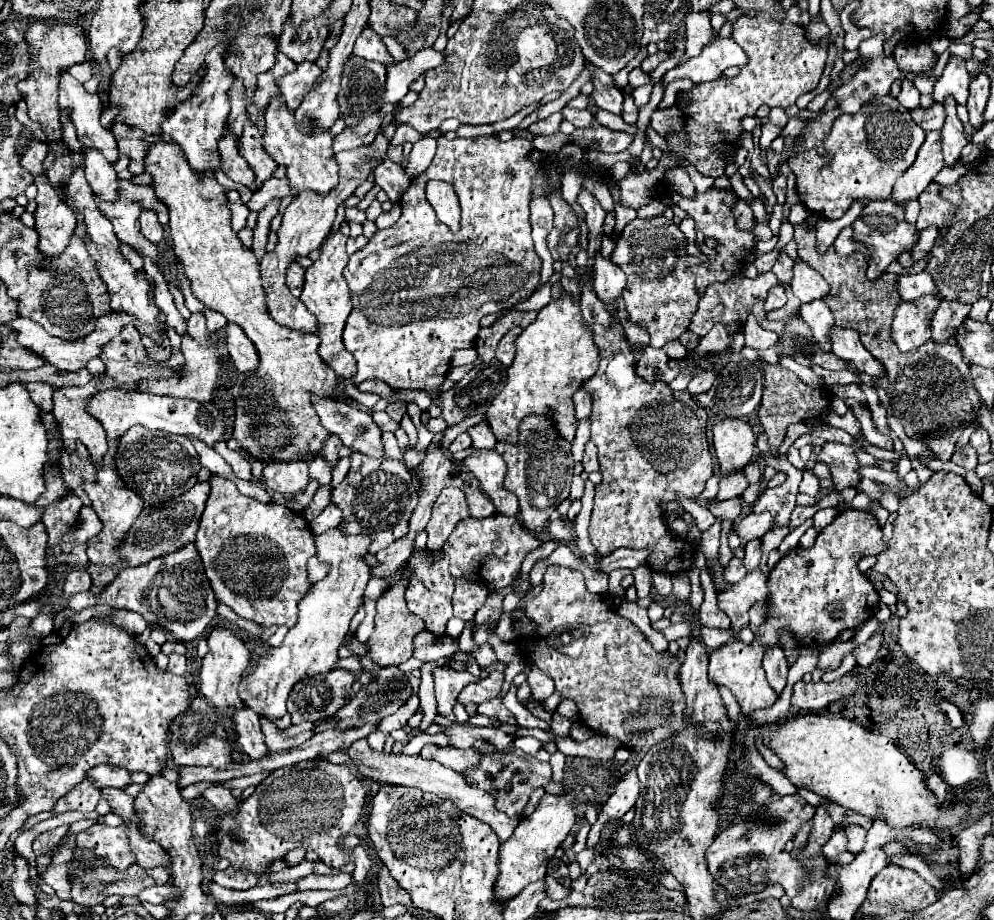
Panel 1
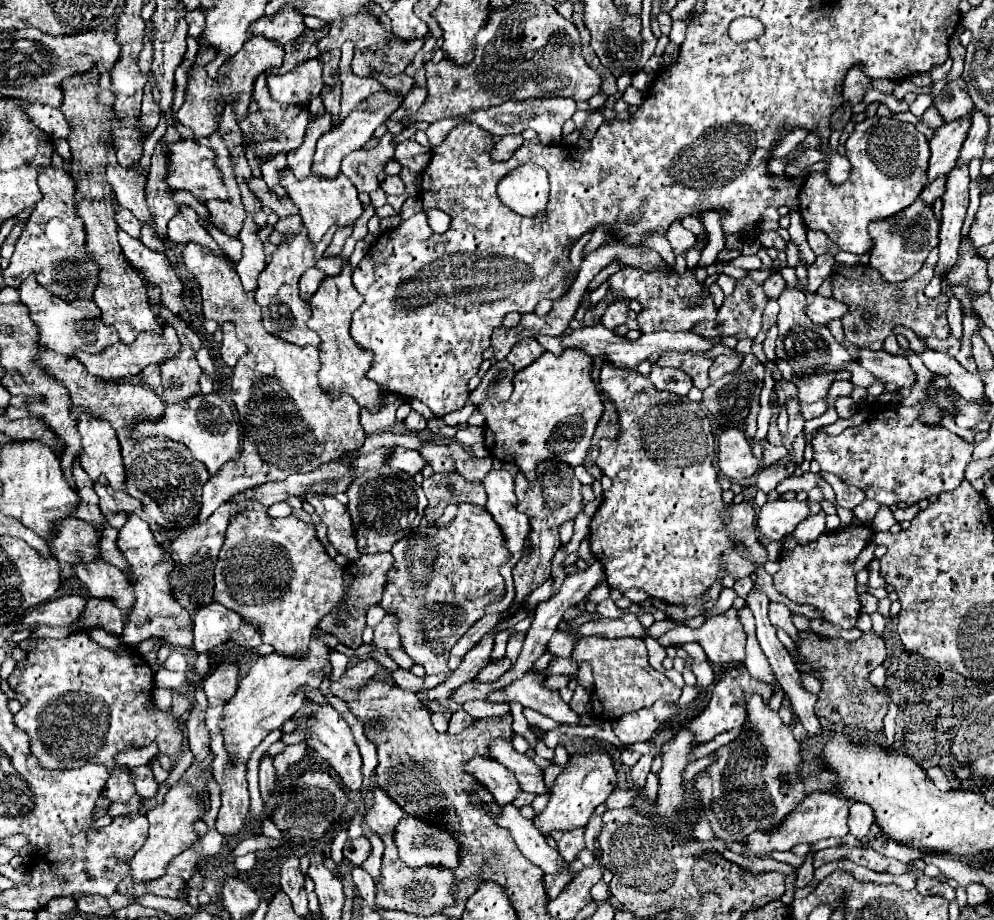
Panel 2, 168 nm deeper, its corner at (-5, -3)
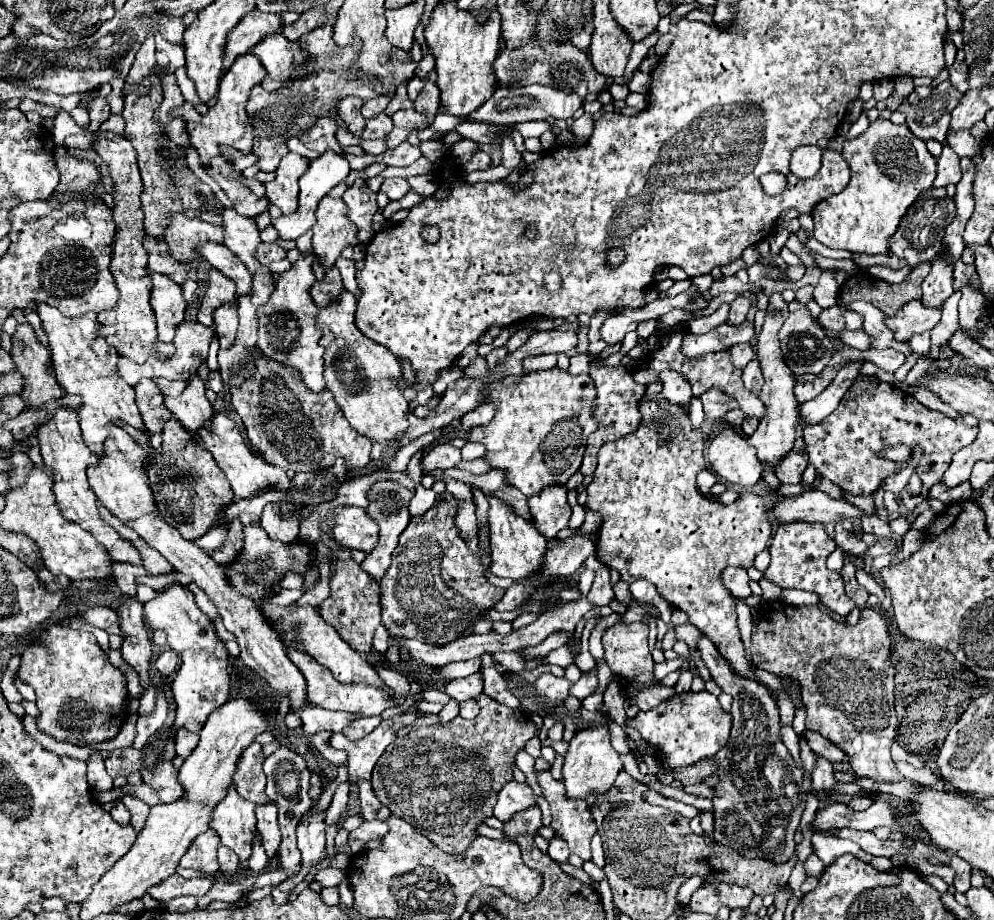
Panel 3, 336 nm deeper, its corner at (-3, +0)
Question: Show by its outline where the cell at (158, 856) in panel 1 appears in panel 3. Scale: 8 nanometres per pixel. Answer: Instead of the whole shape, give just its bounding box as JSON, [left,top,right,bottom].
[180,829,218,875]

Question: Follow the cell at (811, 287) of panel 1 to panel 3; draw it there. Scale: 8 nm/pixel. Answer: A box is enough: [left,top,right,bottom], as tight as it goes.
[818,305,862,331]

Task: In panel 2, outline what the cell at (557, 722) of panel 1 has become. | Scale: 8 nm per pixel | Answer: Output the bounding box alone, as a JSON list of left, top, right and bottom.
[488,672,578,724]

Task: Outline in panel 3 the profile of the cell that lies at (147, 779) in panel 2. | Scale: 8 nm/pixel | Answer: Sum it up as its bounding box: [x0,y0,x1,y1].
[140,761,182,803]

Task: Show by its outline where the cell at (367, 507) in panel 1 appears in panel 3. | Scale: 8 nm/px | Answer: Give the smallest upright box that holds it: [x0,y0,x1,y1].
[362,479,414,579]

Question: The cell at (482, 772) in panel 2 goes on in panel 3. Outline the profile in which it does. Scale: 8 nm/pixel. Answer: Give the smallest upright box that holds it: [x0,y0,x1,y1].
[494,781,534,821]

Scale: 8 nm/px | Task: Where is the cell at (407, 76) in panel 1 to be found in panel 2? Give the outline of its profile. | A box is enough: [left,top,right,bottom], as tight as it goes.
[312,92,402,178]

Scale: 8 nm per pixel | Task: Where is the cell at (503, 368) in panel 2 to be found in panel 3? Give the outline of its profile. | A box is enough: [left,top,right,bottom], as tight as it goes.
[486,347,506,369]

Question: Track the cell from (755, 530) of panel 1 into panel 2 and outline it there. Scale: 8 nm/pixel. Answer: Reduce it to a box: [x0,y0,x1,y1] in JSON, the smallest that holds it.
[758,500,810,540]

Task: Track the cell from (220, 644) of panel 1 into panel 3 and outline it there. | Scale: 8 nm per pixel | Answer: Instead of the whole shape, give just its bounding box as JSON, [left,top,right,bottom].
[210,785,256,863]

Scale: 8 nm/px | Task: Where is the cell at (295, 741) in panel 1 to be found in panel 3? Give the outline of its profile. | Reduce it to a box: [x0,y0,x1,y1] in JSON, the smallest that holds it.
[234,743,268,803]

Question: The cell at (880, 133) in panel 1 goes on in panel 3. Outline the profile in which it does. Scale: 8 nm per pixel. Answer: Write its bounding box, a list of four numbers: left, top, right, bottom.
[812,119,936,253]

